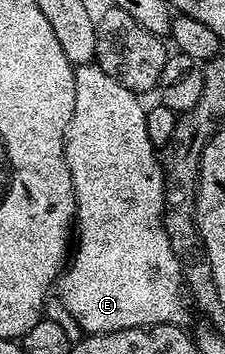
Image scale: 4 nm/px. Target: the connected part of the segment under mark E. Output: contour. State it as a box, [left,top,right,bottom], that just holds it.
[57,64,187,335]

